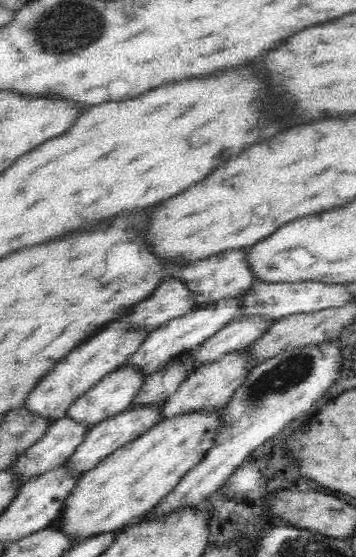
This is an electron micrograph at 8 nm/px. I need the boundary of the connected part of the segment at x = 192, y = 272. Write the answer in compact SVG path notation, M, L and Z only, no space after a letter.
M234 249L230 253L224 253L224 255L218 255L218 257L188 265L188 267L184 267L180 271L178 280L188 290L193 305L195 305L194 309L202 309L206 305L218 303L222 299L241 296L256 281L247 268L245 249Z

